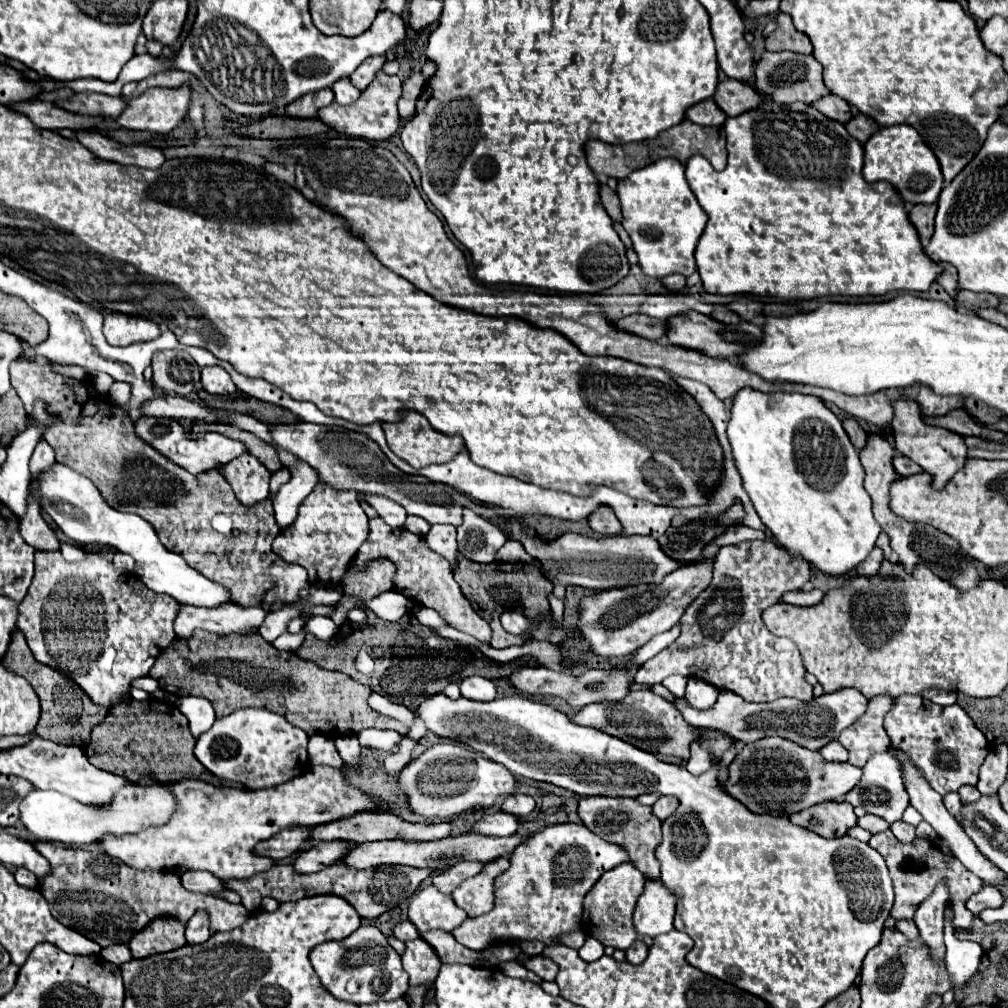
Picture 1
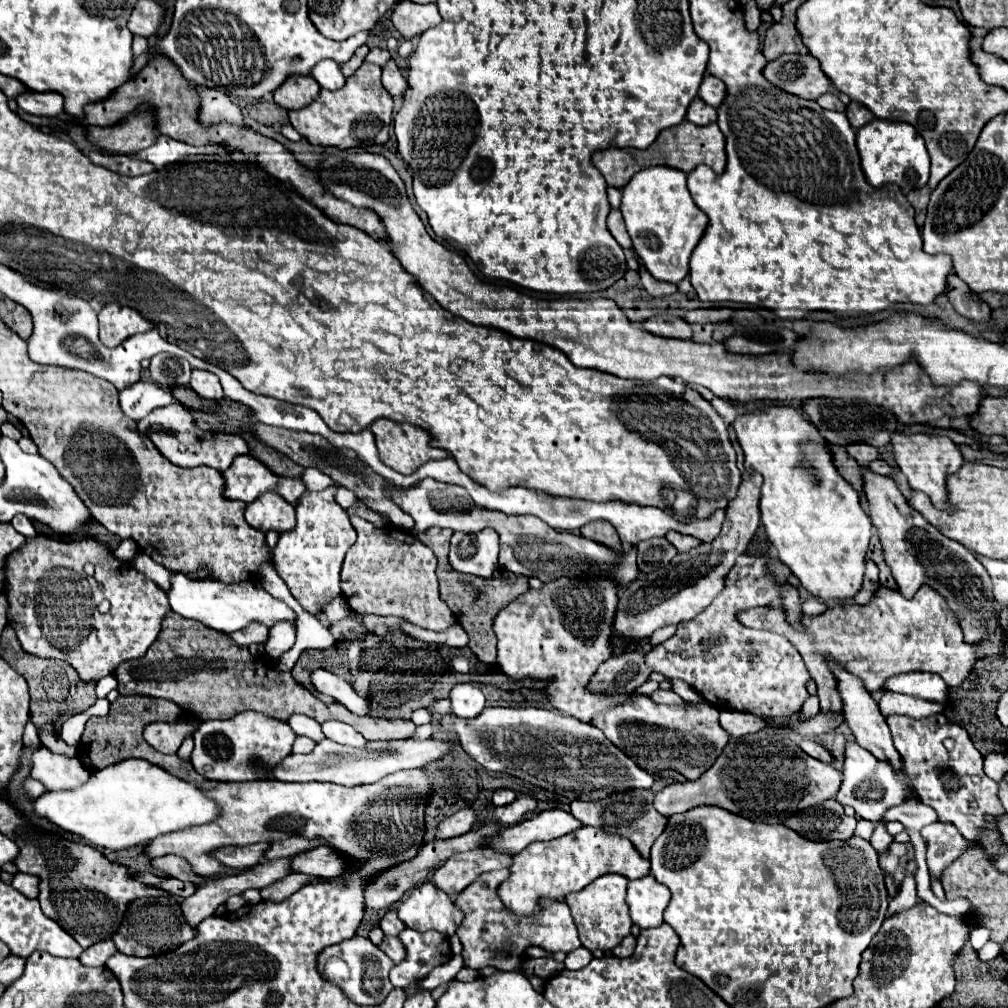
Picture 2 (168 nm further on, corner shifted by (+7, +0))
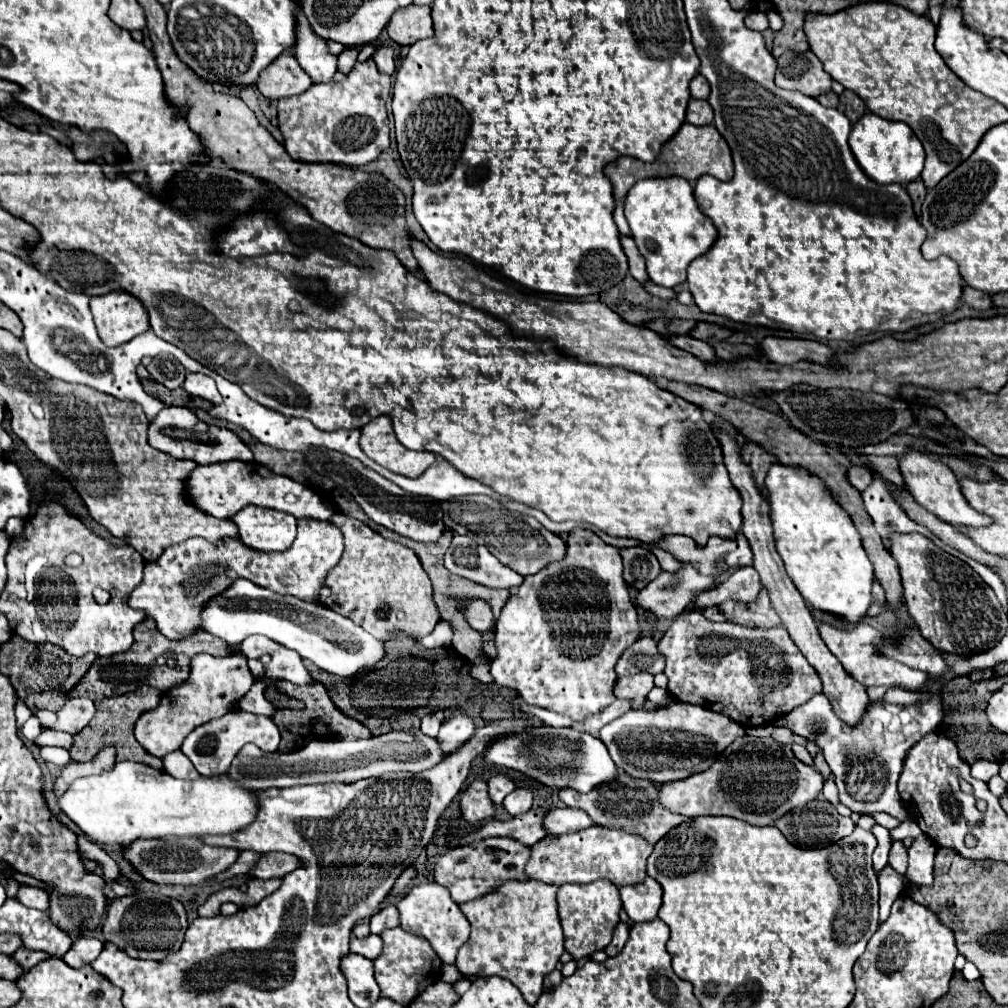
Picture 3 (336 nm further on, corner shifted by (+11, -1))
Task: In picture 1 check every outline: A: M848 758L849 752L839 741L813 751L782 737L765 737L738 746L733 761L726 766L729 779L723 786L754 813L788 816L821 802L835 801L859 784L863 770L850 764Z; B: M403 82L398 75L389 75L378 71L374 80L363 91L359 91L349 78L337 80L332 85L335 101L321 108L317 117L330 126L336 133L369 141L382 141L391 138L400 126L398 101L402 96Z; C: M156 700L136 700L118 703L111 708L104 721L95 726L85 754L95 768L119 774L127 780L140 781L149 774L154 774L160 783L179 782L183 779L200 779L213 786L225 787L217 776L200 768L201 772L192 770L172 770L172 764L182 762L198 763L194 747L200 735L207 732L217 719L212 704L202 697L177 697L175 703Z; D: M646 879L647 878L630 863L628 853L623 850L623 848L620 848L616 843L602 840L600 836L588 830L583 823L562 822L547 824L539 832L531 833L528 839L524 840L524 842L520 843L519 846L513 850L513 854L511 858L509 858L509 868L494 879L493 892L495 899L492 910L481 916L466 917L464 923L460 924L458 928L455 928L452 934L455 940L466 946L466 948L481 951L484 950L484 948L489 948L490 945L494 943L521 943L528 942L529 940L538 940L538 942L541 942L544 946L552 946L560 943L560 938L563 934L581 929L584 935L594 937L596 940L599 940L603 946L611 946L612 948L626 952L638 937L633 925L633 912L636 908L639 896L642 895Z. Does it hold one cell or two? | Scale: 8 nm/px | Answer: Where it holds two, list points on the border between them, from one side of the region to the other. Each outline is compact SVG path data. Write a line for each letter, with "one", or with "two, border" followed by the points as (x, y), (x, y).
A: two, border (819, 751), (829, 761), (847, 761)
B: two, border (361, 91), (351, 103), (343, 105), (334, 101)
C: two, border (175, 703), (176, 708), (187, 719), (189, 731), (197, 738)
D: two, border (628, 861), (623, 861), (608, 869), (585, 894), (582, 902), (581, 928)

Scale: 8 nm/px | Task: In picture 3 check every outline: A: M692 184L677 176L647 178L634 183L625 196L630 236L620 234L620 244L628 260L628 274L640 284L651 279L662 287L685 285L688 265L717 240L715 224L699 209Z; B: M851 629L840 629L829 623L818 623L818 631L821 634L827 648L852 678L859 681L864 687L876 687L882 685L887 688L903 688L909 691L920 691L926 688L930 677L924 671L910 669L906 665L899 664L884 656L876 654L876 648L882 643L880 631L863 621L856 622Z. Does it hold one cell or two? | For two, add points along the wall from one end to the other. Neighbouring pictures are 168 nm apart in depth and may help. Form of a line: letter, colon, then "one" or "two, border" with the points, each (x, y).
A: two, border (630, 235), (636, 245), (636, 249), (643, 257), (648, 279)
B: one

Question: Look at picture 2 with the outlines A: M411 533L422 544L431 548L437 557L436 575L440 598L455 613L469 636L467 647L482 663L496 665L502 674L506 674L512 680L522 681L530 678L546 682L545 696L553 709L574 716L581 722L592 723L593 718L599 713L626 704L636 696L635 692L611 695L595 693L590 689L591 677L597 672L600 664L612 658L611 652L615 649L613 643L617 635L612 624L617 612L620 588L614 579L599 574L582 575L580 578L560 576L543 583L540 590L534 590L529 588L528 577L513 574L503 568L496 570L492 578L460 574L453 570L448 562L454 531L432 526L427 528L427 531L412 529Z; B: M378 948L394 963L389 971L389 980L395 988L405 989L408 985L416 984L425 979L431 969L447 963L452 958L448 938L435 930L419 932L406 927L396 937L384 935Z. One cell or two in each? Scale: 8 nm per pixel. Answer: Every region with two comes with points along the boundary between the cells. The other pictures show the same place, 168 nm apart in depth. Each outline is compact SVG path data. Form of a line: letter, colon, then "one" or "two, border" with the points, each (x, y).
A: two, border (529, 589), (507, 603), (491, 621), (491, 628), (497, 640), (496, 664)
B: two, border (395, 937), (405, 950), (405, 957), (394, 964)

